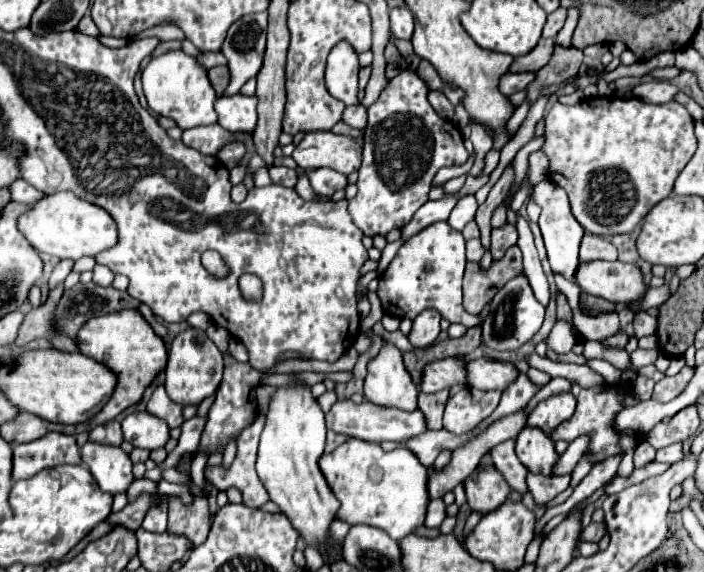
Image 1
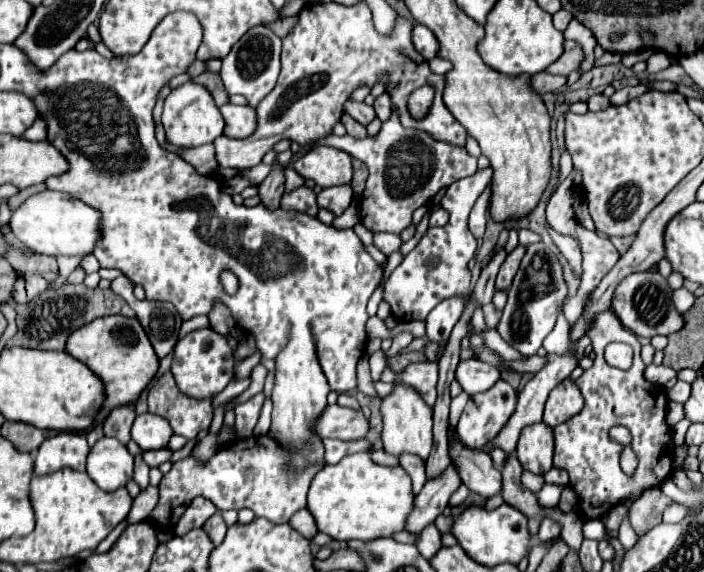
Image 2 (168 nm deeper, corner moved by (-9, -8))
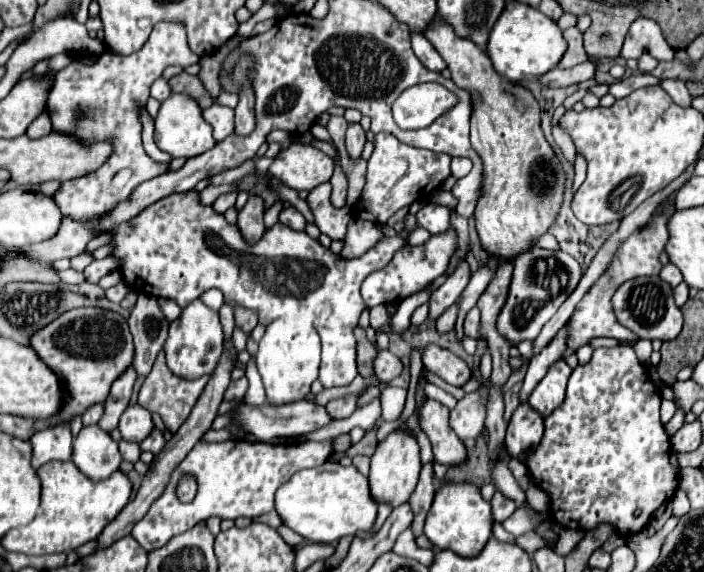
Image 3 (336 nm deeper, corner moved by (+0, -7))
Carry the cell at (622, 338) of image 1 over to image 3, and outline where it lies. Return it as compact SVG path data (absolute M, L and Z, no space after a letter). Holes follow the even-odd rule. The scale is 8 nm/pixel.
M622 344L618 348L598 348L594 350L592 358L588 364L584 366L576 366L570 380L568 380L568 390L566 390L566 398L564 402L546 418L546 428L544 428L544 436L542 442L536 446L536 450L524 460L528 472L532 474L532 480L536 486L540 486L548 496L550 496L550 514L554 518L556 524L564 526L564 528L572 528L572 530L594 530L600 524L610 524L620 536L628 538L634 536L638 532L642 532L650 518L654 516L654 512L668 500L672 500L674 490L678 490L678 470L670 464L670 438L660 422L660 390L656 388L656 384L650 382L648 372L644 370L644 366L638 362L636 352L632 350L630 344Z

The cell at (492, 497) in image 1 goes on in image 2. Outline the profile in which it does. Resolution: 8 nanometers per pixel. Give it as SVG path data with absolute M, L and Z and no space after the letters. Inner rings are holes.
M455 437L455 445L449 451L451 451L453 465L459 467L463 483L469 487L469 491L473 491L485 499L503 493L501 471L495 469L493 461L487 453L467 449L457 437Z

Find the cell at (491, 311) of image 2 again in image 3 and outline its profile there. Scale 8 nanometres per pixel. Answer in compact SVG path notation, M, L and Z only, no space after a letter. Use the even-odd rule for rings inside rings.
M472 308L464 320L464 334L470 338L478 338L478 330L480 330L480 310Z

